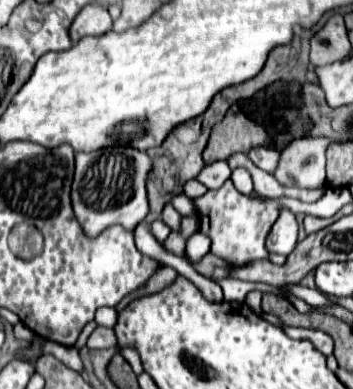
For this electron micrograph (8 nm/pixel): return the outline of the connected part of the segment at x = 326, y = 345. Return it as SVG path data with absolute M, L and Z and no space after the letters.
M284 326L284 332L286 332L290 338L310 340L324 356L330 356L332 350L334 350L332 338L330 338L326 332L322 332L322 330L312 330L312 328L288 328L288 326Z

